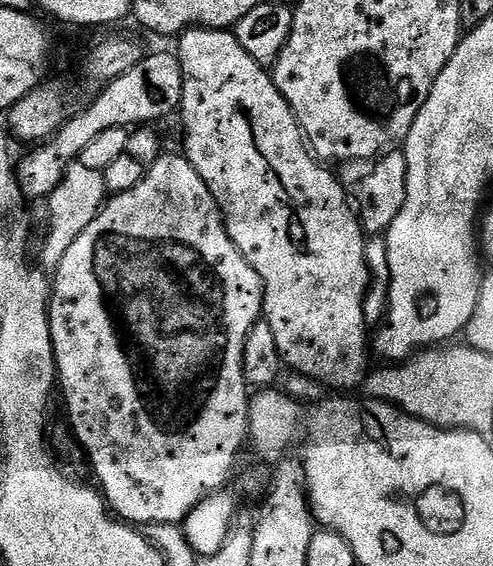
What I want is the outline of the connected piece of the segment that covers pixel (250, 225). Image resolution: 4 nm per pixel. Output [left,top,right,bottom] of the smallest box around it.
[174,29,370,391]

